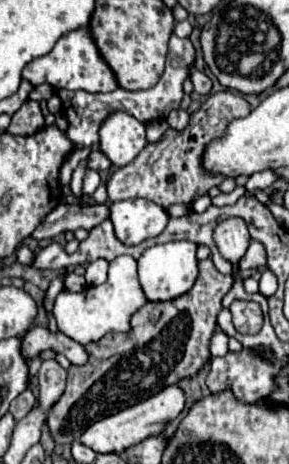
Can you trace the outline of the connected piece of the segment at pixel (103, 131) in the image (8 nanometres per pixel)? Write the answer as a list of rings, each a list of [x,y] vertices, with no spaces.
[[[113,111],[99,127],[99,149],[115,167],[131,163],[145,145],[145,125],[125,111]]]

